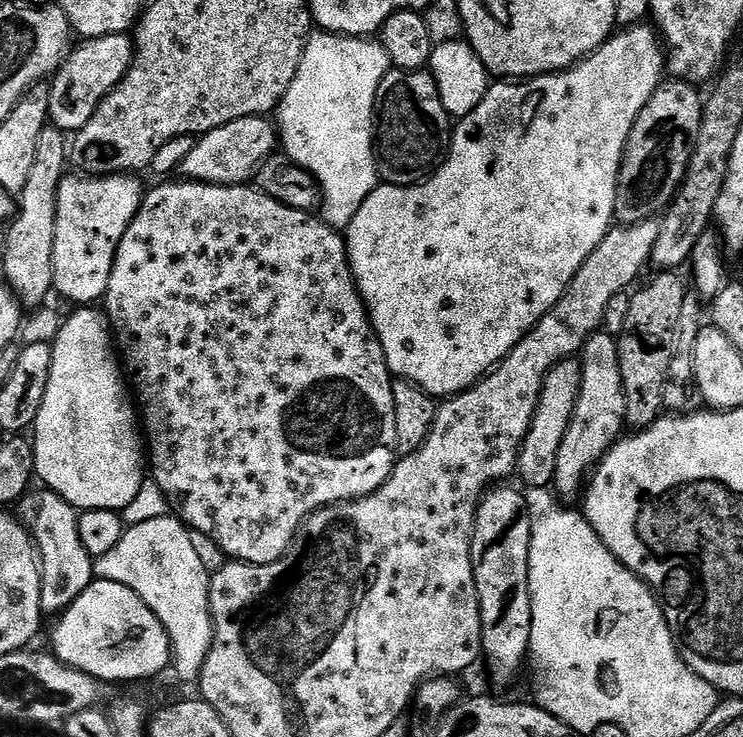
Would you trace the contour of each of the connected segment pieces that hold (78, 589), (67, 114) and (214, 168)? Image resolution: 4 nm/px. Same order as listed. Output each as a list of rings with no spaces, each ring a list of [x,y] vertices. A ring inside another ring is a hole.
[[[40,490],[37,496],[29,494],[24,497],[22,507],[22,520],[36,545],[40,562],[40,610],[45,617],[56,618],[92,584],[94,557],[82,546],[82,537],[78,534],[80,512],[57,492]]]
[[[122,32],[93,40],[81,39],[79,43],[69,51],[59,71],[51,77],[48,90],[51,127],[65,134],[81,132],[86,122],[94,118],[98,106],[120,85],[136,57],[133,37]]]
[[[251,116],[226,122],[218,130],[210,130],[199,137],[186,157],[186,162],[178,169],[181,177],[192,182],[210,184],[248,184],[264,160],[277,151],[278,128],[268,116]]]

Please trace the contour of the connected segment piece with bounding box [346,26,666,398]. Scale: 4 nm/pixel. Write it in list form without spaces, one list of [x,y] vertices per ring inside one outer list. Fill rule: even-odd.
[[[637,26],[635,28],[625,28],[617,31],[608,37],[608,41],[606,41],[597,52],[592,53],[591,56],[581,60],[578,64],[572,65],[571,68],[565,71],[528,78],[523,82],[493,83],[491,87],[489,87],[488,93],[482,98],[482,102],[478,102],[478,106],[474,106],[472,113],[470,113],[469,116],[459,117],[452,134],[452,146],[448,150],[448,161],[436,171],[432,179],[424,181],[423,184],[407,185],[381,182],[376,185],[375,190],[370,194],[370,198],[366,198],[366,202],[362,202],[362,210],[358,210],[358,214],[354,214],[354,218],[346,230],[346,243],[348,246],[348,261],[352,267],[352,276],[356,279],[356,284],[360,287],[360,296],[364,300],[365,308],[368,309],[368,317],[372,320],[372,329],[376,331],[376,337],[380,339],[380,345],[382,346],[384,357],[388,363],[388,370],[392,373],[393,377],[408,380],[410,383],[418,385],[423,392],[427,392],[428,395],[433,398],[457,396],[458,393],[464,392],[468,388],[473,388],[473,386],[475,386],[483,376],[488,375],[501,360],[506,359],[510,354],[510,350],[514,350],[514,346],[518,346],[520,339],[544,317],[546,310],[550,310],[550,306],[554,306],[554,302],[558,302],[558,298],[562,298],[562,294],[566,294],[566,290],[570,286],[574,274],[578,274],[578,270],[582,270],[582,262],[586,262],[586,258],[590,258],[590,254],[594,254],[598,242],[602,242],[602,238],[606,238],[609,228],[613,227],[616,214],[616,191],[618,190],[618,182],[620,181],[620,167],[624,161],[624,148],[628,145],[630,130],[634,126],[638,114],[642,114],[646,102],[650,102],[650,98],[656,92],[657,88],[660,87],[665,72],[666,52],[662,47],[662,41],[655,27]]]

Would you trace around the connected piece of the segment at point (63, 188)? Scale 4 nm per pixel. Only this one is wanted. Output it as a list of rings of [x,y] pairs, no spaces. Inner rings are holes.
[[[132,174],[91,178],[75,175],[65,175],[58,190],[58,214],[54,226],[54,288],[66,299],[73,300],[73,305],[92,306],[97,303],[95,300],[103,301],[108,295],[108,283],[116,261],[116,251],[130,222],[138,214],[140,203],[146,195],[146,188],[143,188],[136,181],[139,179]]]

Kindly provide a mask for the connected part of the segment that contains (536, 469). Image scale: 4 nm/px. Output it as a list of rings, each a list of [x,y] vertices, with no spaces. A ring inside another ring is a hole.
[[[569,358],[558,362],[546,374],[538,410],[534,414],[524,445],[520,448],[518,476],[525,480],[528,488],[548,488],[555,481],[558,446],[562,446],[566,426],[570,426],[570,418],[574,414],[581,386],[582,370],[579,359]]]

